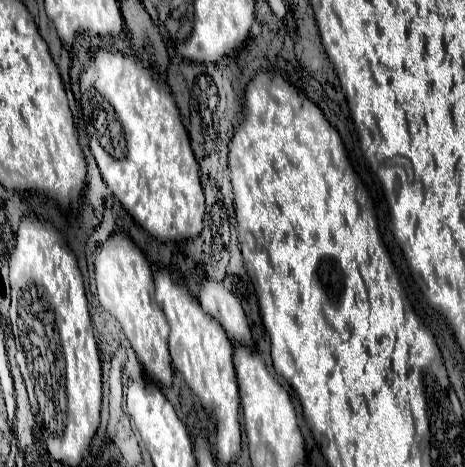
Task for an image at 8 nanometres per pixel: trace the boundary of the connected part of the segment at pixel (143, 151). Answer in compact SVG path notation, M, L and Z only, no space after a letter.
M100 50L92 56L88 70L84 70L80 76L80 92L82 92L80 98L82 106L88 106L88 98L104 98L104 102L112 106L112 114L116 114L116 122L120 122L120 130L124 130L124 142L128 142L128 154L124 154L124 158L112 158L112 154L108 154L108 150L100 146L100 138L96 138L96 134L88 134L92 156L112 194L132 214L132 218L156 240L178 242L196 238L202 232L202 218L204 218L204 192L200 186L200 166L192 154L190 138L186 134L186 128L182 126L178 108L174 104L174 98L166 82L154 78L148 66L144 66L134 56Z

